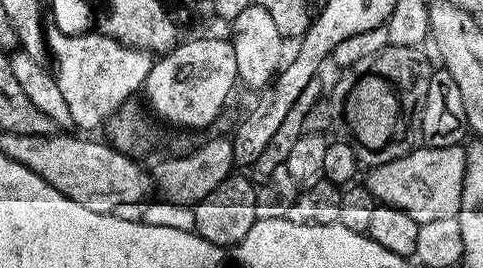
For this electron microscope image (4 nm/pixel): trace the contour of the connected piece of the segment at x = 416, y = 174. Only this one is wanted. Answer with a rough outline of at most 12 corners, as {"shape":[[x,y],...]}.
{"shape":[[419,146],[372,167],[376,201],[419,224],[462,211],[466,149]]}

